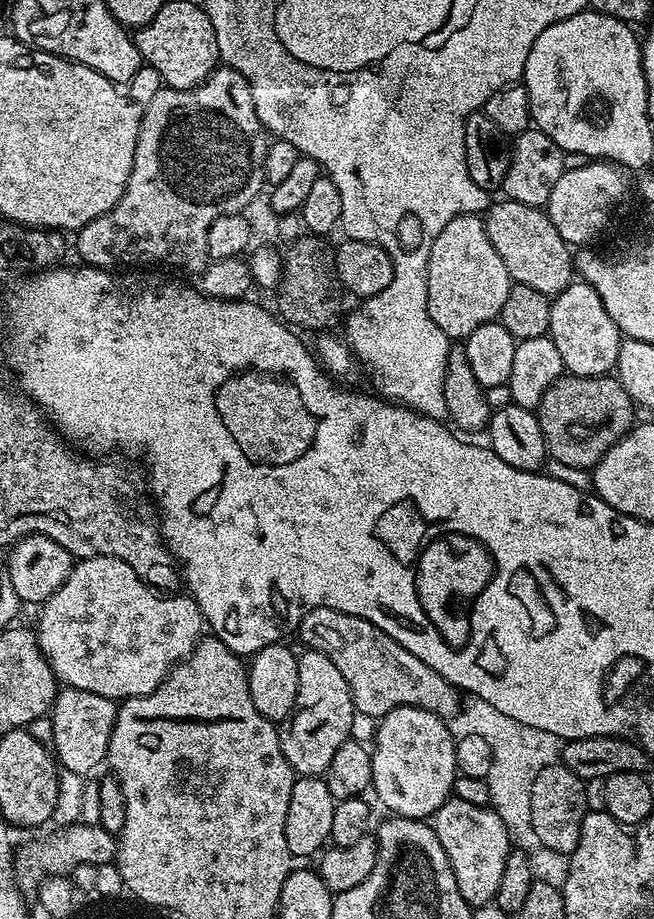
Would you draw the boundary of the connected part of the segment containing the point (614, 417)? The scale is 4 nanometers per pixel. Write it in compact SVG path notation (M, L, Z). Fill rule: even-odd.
M565 374L546 390L538 409L544 441L551 459L566 466L578 466L589 470L613 446L631 432L637 423L637 405L620 384L615 375L574 376Z

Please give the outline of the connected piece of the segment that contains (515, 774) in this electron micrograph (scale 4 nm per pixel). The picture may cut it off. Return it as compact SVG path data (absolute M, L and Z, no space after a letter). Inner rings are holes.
M469 699L458 715L449 717L447 721L451 736L461 740L467 735L481 735L490 745L493 761L487 774L486 782L490 789L491 807L495 810L503 825L506 826L509 841L519 850L527 854L530 872L533 879L549 883L550 886L563 889L566 875L569 874L568 856L559 854L542 846L530 822L531 787L539 771L561 761L561 750L565 741L560 735L537 727L526 726L514 718L507 717L502 710L490 706L490 702L481 699Z

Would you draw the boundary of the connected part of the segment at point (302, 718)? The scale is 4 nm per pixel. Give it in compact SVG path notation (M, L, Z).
M315 650L301 651L298 656L298 698L296 708L292 711L286 727L283 729L280 745L282 754L286 754L286 762L290 762L293 772L297 777L318 776L323 777L328 771L330 761L334 759L334 754L342 742L346 742L351 737L352 716L357 713L352 704L350 686L346 686L346 678L342 678L342 673L326 654Z

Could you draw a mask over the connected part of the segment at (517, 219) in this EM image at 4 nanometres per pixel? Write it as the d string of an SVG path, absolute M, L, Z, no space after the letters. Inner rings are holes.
M507 198L489 203L487 212L482 216L486 234L494 242L510 278L522 286L531 286L538 294L554 298L574 280L574 252L568 243L554 230L547 211L543 207L535 208L522 202Z

